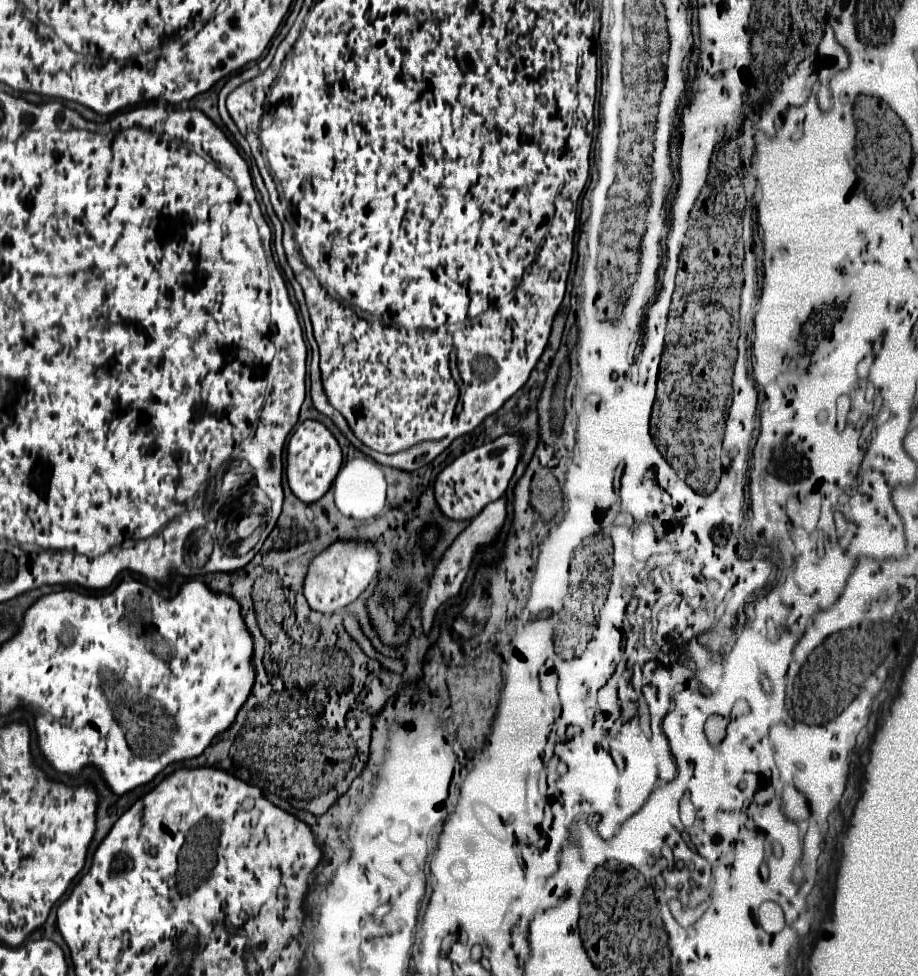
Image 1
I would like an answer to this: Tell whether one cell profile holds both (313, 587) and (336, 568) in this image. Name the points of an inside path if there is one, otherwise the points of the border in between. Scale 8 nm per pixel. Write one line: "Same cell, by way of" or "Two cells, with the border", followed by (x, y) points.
Same cell, by way of (324, 580)

